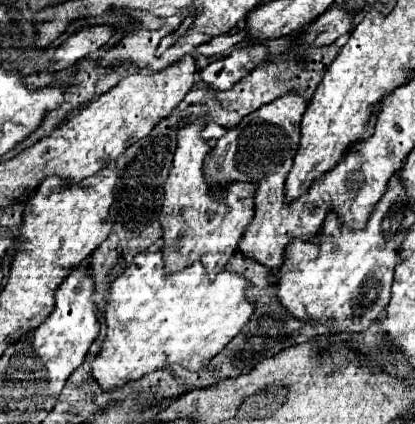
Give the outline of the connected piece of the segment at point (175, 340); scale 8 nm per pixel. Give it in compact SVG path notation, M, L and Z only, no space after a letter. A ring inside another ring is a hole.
M156 249L154 253L138 253L134 261L126 267L126 271L120 277L116 277L116 281L110 287L106 307L106 341L92 363L92 377L100 383L104 391L110 391L124 385L130 379L140 379L150 371L170 369L172 363L180 363L190 371L206 367L210 357L220 353L224 345L240 333L240 329L248 323L250 315L254 313L256 303L246 297L248 289L252 289L250 281L228 267L220 271L214 281L208 279L208 273L200 261L194 261L182 271L166 275L162 249Z

